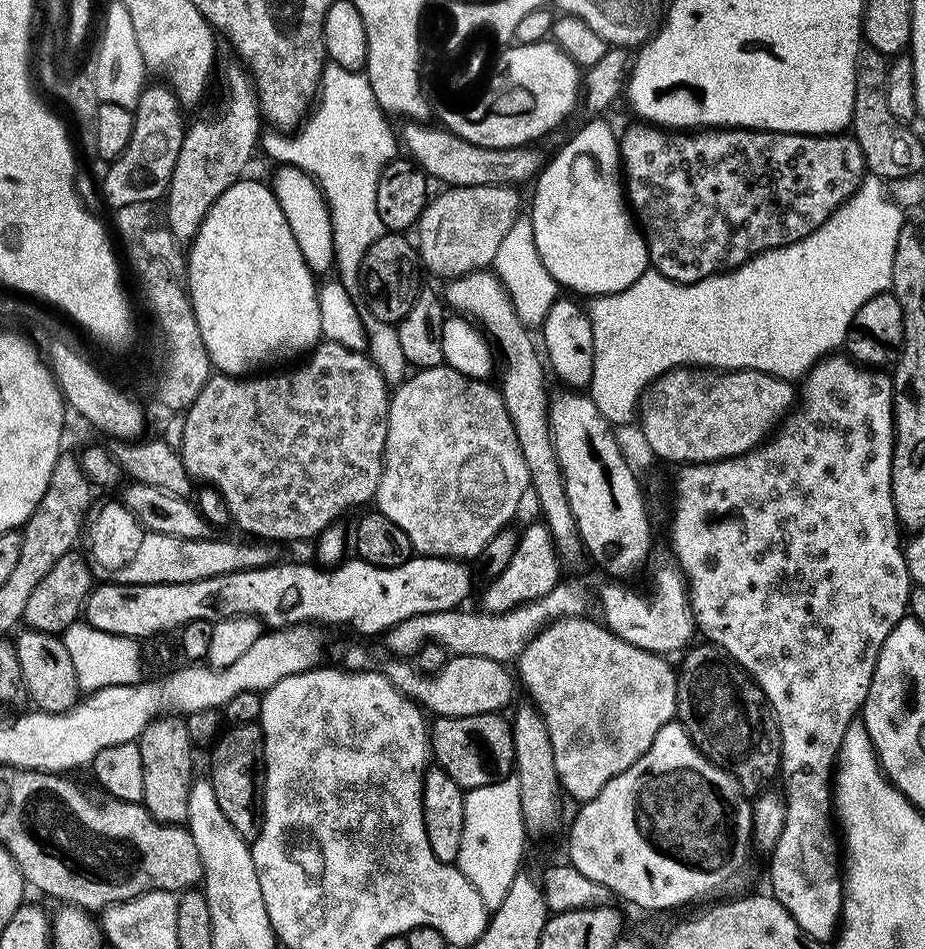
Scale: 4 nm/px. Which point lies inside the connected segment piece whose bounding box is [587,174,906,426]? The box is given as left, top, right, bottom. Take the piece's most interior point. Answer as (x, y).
(794, 306)

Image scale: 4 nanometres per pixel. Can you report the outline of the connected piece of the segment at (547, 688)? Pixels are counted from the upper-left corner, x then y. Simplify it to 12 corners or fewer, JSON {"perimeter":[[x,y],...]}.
{"perimeter":[[562,616],[518,657],[560,787],[593,800],[676,715],[677,669]]}

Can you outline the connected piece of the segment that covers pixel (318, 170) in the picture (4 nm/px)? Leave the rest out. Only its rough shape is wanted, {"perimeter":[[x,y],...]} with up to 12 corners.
{"perimeter":[[331,62],[314,107],[259,147],[328,203],[334,272],[361,295],[385,228],[394,130],[363,71]]}

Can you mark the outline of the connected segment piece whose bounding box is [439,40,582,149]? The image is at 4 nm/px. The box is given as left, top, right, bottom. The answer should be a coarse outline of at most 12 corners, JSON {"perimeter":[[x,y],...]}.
{"perimeter":[[555,42],[513,43],[504,88],[439,123],[484,148],[528,146],[582,96]]}

